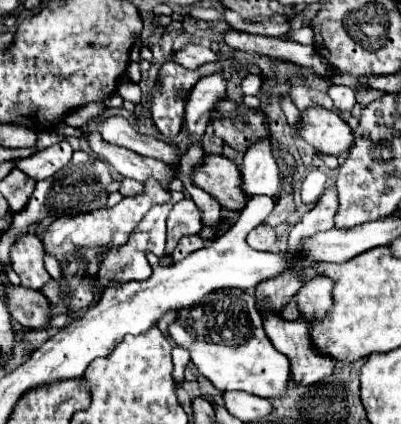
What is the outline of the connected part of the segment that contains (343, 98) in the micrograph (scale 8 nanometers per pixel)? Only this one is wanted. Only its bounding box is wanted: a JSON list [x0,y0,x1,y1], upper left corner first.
[328,86,356,110]

